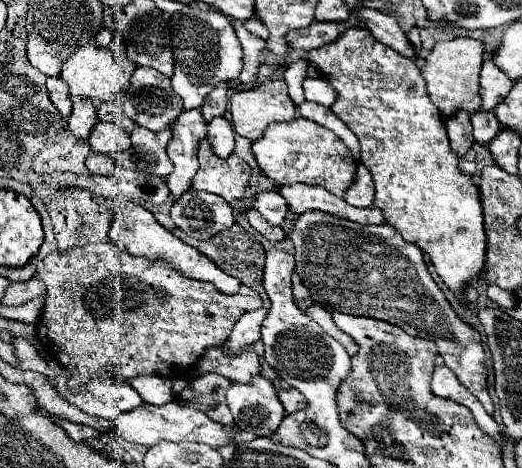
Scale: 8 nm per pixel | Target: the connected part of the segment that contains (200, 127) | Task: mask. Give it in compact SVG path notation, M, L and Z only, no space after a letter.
M198 109L182 111L180 117L172 123L172 139L166 147L170 161L174 163L174 171L166 177L170 193L174 199L190 189L194 171L198 169L198 145L206 137L206 121Z

